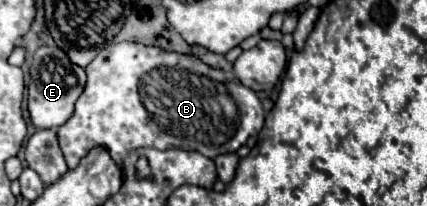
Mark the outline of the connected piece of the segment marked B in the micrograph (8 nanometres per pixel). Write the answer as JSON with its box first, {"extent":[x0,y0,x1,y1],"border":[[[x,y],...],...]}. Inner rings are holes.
{"extent":[56,42,264,170],"border":[[[136,42],[110,44],[92,60],[92,64],[88,64],[86,76],[86,88],[76,100],[74,114],[56,130],[60,150],[70,170],[74,170],[80,160],[96,146],[106,148],[118,166],[122,166],[122,160],[132,150],[146,146],[158,150],[196,150],[208,158],[216,158],[218,154],[236,152],[242,144],[246,144],[248,136],[258,134],[264,124],[262,102],[250,88],[246,88],[236,76],[212,68],[192,54],[166,52],[156,46]]]}

